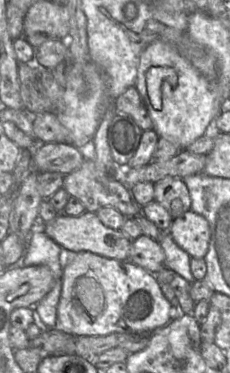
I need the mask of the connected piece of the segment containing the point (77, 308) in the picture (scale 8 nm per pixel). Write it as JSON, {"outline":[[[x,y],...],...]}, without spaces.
{"outline":[[[88,251],[71,255],[67,260],[55,328],[80,337],[112,333],[150,335],[172,318],[173,307],[163,295],[156,276],[131,261],[110,259]]]}

